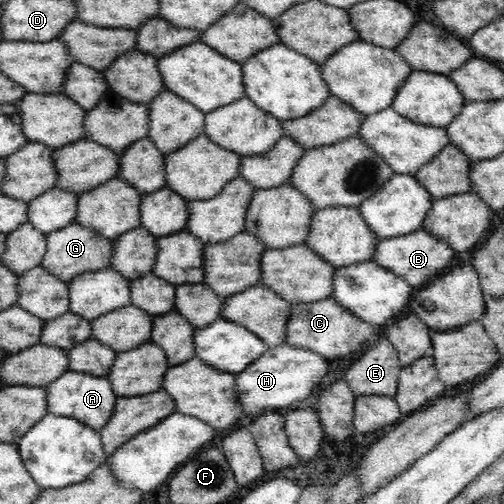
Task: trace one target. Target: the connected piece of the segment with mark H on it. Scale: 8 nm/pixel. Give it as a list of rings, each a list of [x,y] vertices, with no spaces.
[[[286,344],[277,347],[268,347],[245,371],[235,374],[235,391],[238,397],[239,406],[245,410],[248,416],[260,416],[266,411],[278,412],[283,414],[292,408],[294,402],[306,400],[314,392],[314,387],[320,387],[320,381],[330,370],[330,359],[320,356],[317,352],[296,348]]]

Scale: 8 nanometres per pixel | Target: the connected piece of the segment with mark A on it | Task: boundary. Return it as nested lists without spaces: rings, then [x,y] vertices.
[[[70,369],[63,372],[62,376],[59,376],[53,383],[48,383],[45,390],[47,390],[47,412],[75,418],[96,431],[99,431],[111,417],[117,397],[106,376],[94,376]]]

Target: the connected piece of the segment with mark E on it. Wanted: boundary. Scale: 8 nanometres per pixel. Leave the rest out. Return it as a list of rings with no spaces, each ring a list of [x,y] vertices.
[[[379,333],[364,348],[364,354],[348,366],[345,377],[355,395],[395,398],[401,362],[394,345]]]

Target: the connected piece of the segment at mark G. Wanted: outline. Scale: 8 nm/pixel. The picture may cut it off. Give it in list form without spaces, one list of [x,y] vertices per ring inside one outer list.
[[[75,222],[45,233],[46,252],[41,267],[60,280],[68,282],[81,272],[95,271],[99,268],[111,268],[112,239],[102,238],[95,230],[84,228]]]

